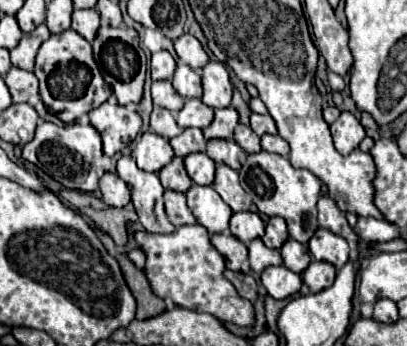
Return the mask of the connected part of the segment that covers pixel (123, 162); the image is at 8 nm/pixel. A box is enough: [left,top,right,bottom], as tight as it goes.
[117,156,175,234]

